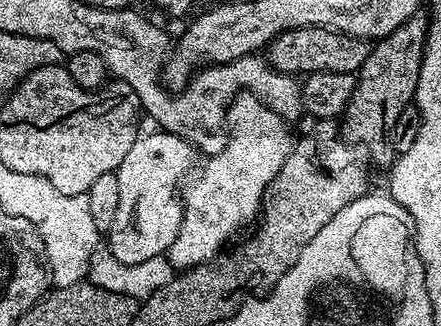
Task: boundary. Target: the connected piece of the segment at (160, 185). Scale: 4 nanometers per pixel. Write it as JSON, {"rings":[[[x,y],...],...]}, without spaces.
{"rings":[[[152,131],[146,136],[145,133],[138,135],[131,150],[127,150],[127,158],[123,158],[116,171],[119,178],[119,210],[107,233],[107,247],[124,264],[138,264],[147,262],[147,258],[165,256],[171,242],[175,242],[175,234],[179,234],[181,225],[183,204],[179,199],[177,183],[193,160],[190,141],[173,132]]]}

